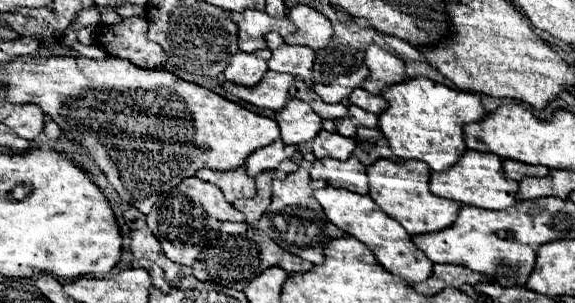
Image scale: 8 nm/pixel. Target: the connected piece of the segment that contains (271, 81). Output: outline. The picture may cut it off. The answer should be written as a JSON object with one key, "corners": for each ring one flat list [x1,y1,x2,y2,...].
{"corners":[[267,71,265,77,261,79,261,83,255,87,243,87,243,85,235,85,231,81,225,81,223,89,227,93,235,95,237,99,251,103,259,109,279,111,289,101,289,87,291,85,293,85,293,77,289,73]]}

